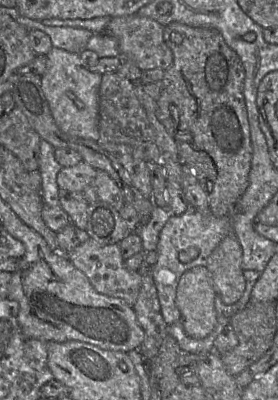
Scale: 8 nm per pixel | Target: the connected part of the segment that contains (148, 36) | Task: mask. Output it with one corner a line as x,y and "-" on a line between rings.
114,17
104,33
114,37
121,57
134,62
142,71
162,69
173,64
173,53
164,41
164,26
148,17

